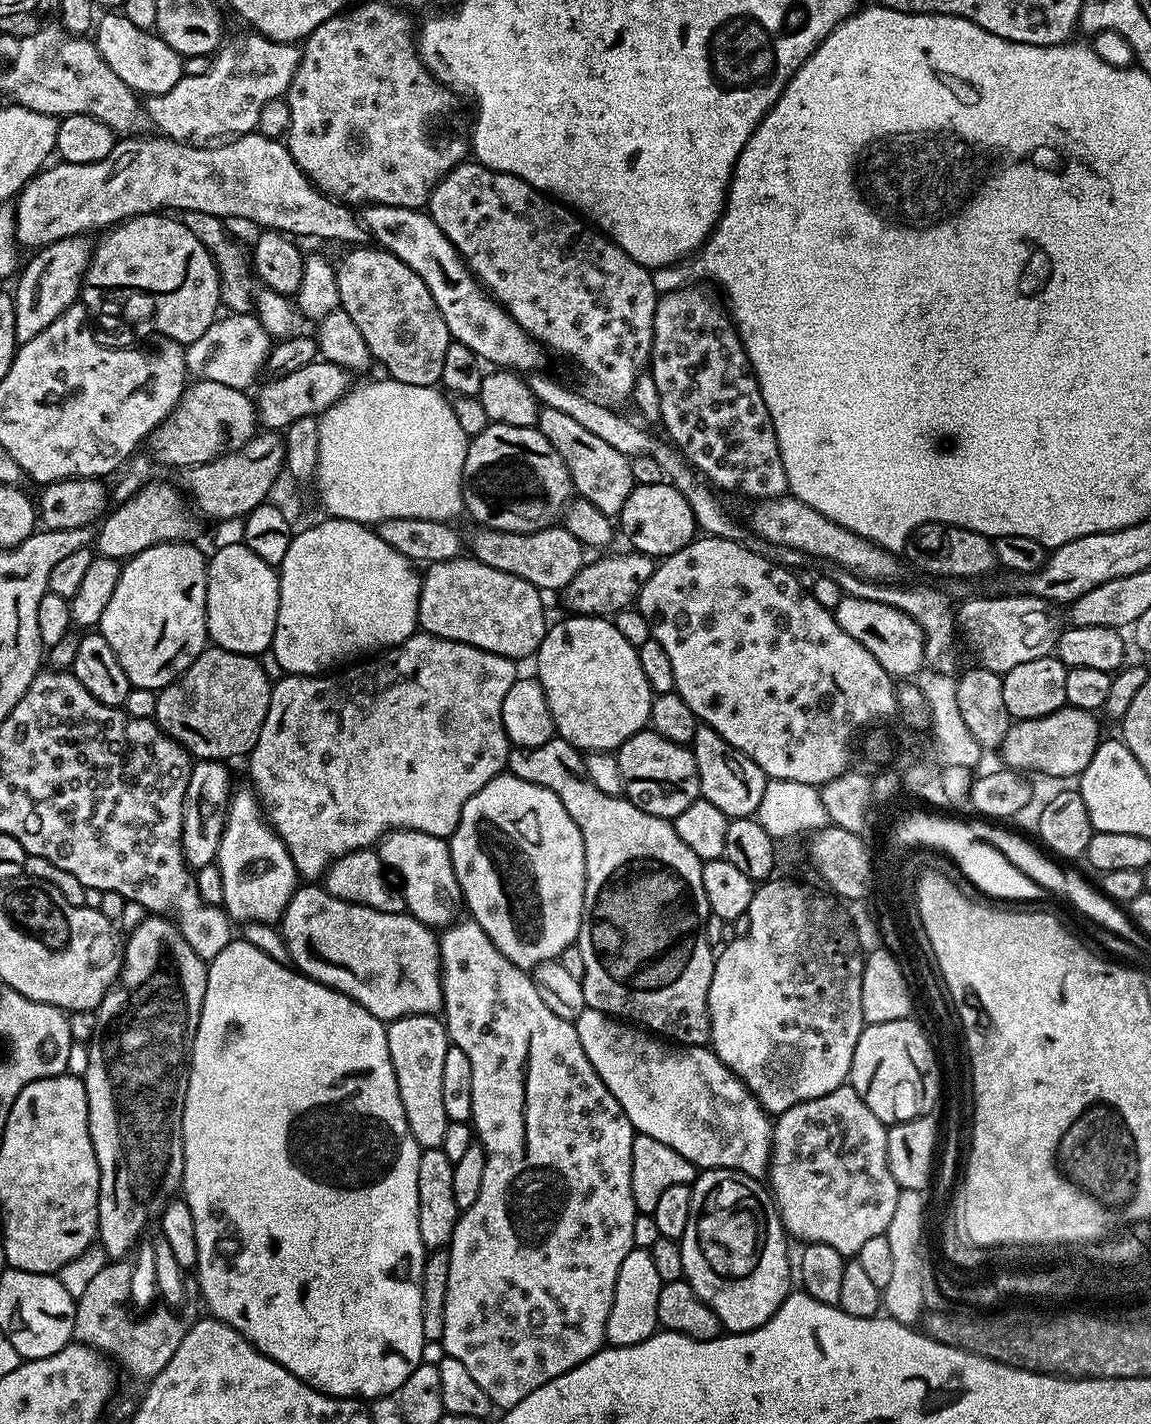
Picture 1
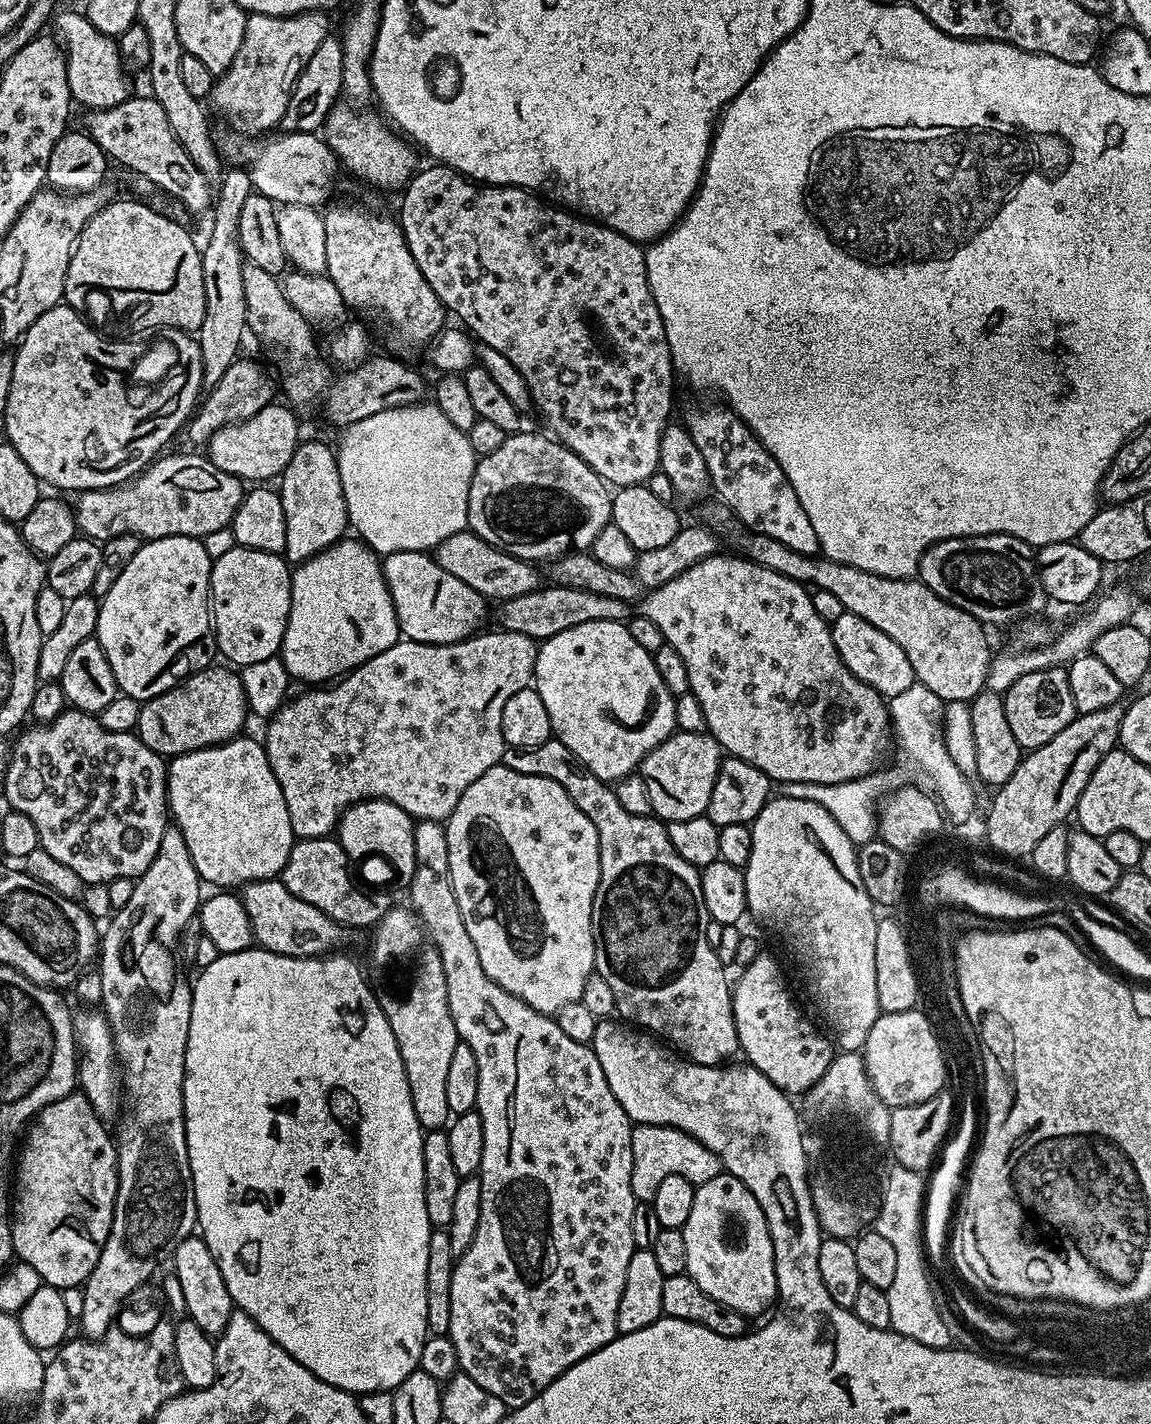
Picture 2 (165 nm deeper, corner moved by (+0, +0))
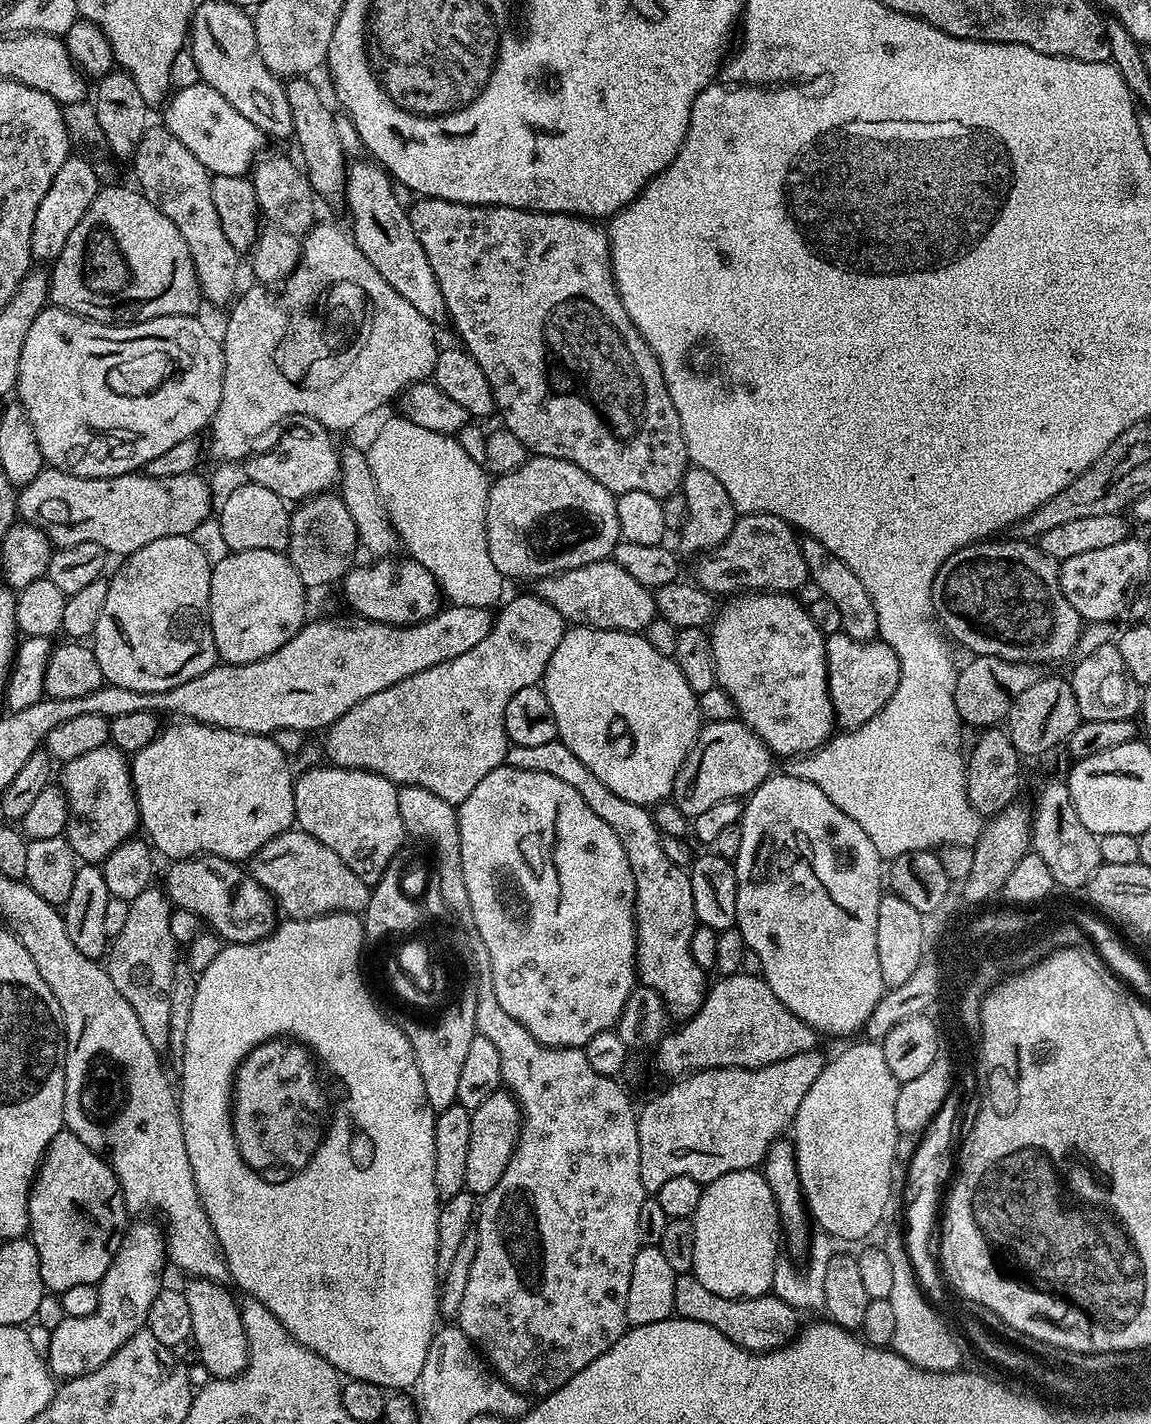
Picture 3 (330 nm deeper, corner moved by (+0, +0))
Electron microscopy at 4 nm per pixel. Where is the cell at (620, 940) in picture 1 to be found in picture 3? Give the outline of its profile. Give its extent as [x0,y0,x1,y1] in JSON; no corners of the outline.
[506,738,706,1018]

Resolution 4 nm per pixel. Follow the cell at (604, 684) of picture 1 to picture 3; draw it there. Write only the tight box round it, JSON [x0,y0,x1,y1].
[542,627,702,806]

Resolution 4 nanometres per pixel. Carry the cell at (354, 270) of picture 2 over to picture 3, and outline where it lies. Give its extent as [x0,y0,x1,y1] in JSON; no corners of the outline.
[285,78,346,197]

